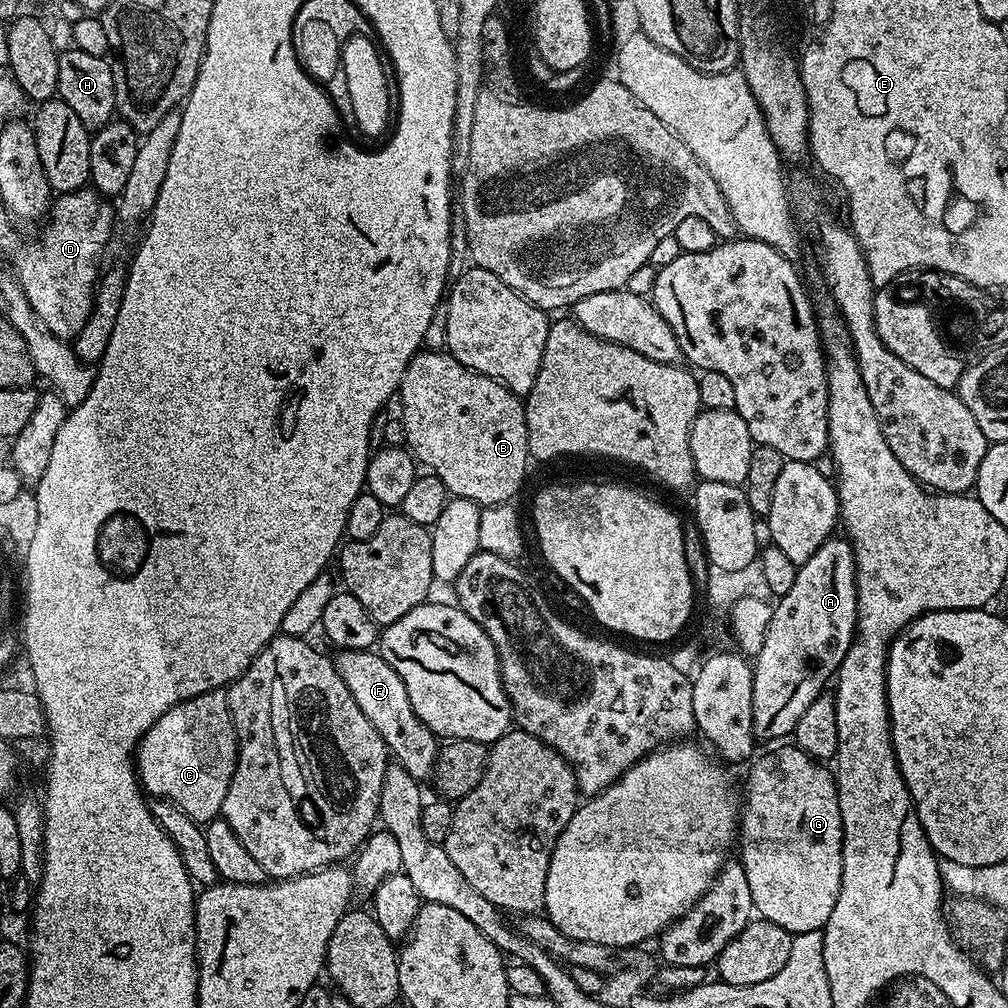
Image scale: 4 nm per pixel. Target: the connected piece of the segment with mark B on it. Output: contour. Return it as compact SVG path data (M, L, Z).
M421 350L417 352L416 357L410 362L410 366L406 366L406 374L400 383L400 391L398 393L398 401L400 400L400 411L398 416L404 422L404 444L409 452L416 457L421 465L424 464L431 475L438 479L446 486L446 490L452 496L461 496L467 500L481 506L490 504L506 504L513 499L512 495L519 490L524 484L524 471L530 465L530 457L528 455L528 435L526 434L526 414L524 413L524 400L513 394L507 386L500 381L483 376L481 372L470 370L466 366L462 366L462 362L458 362L452 357L451 352L445 350L442 352L430 352Z

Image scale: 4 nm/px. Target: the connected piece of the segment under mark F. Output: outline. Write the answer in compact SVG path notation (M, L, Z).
M341 649L333 659L339 676L346 682L347 689L354 697L354 702L362 710L362 714L382 735L389 753L400 767L416 780L425 781L431 777L435 769L436 754L439 741L434 732L424 725L414 714L410 698L406 693L405 683L397 671L381 658L377 651L346 651Z

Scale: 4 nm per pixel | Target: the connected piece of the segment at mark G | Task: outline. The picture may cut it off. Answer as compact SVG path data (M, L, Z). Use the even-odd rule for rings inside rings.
M795 746L780 748L777 752L772 752L769 756L764 756L760 761L758 760L751 765L753 768L748 772L748 789L742 792L742 811L738 825L738 852L740 848L738 859L741 866L746 870L746 882L750 882L753 909L763 919L769 920L773 924L782 927L783 930L793 934L821 930L824 923L830 918L830 913L834 911L834 902L838 902L838 890L842 890L842 842L844 841L844 831L842 830L842 810L838 806L836 781L833 773L829 769L828 772L824 769L827 767L821 761L812 759L801 748Z

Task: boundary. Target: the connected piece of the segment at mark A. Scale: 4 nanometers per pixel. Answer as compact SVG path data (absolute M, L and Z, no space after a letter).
M829 538L822 546L818 546L818 550L814 550L814 554L810 554L810 558L804 564L797 567L794 586L790 586L790 590L786 590L786 594L775 601L769 628L766 630L765 641L762 643L762 650L754 657L754 663L752 664L752 677L754 678L752 734L757 741L780 740L783 736L791 737L795 733L798 718L802 718L802 714L809 708L810 702L814 702L814 698L818 698L827 689L824 687L827 686L828 679L830 684L830 681L835 677L836 671L840 668L842 658L846 658L846 654L856 638L856 611L858 610L858 602L856 601L856 559L852 553L852 546L847 539L836 539Z

